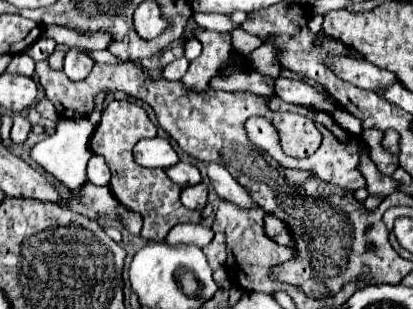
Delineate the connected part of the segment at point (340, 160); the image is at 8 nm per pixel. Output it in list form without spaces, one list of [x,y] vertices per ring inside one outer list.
[[[279,96],[271,98],[269,102],[269,108],[273,112],[297,112],[301,116],[307,116],[307,118],[317,118],[317,128],[319,132],[323,134],[323,142],[319,146],[319,150],[313,154],[313,156],[307,156],[307,158],[291,158],[287,154],[277,154],[277,162],[285,168],[303,168],[303,170],[309,170],[313,174],[317,174],[321,180],[325,182],[331,182],[331,184],[337,184],[341,188],[347,188],[347,190],[357,190],[357,188],[365,188],[365,178],[359,174],[357,166],[359,166],[359,152],[361,152],[361,144],[359,140],[345,132],[343,128],[339,128],[335,124],[335,120],[327,114],[327,112],[317,112],[317,110],[309,110],[309,108],[303,108],[303,106],[295,106],[295,104],[287,104],[283,100],[279,100]]]

